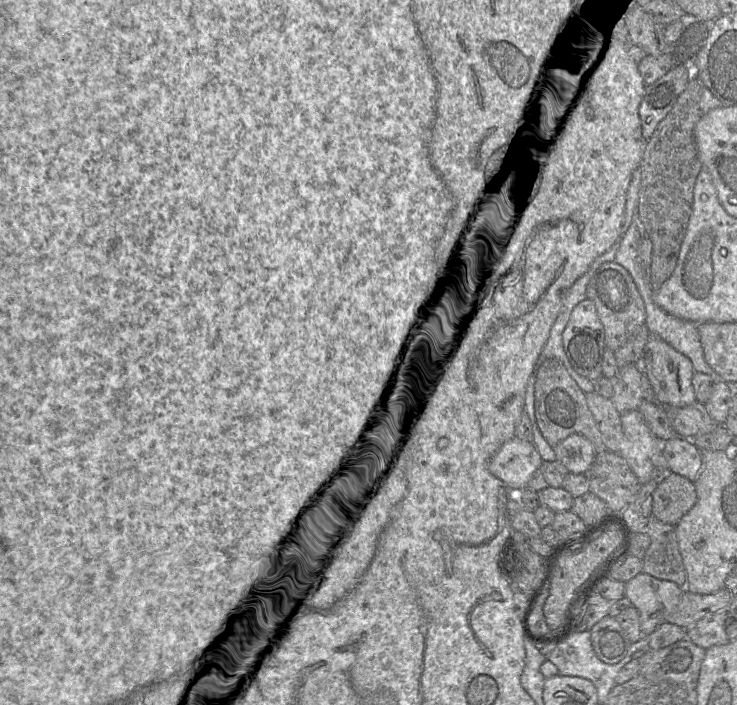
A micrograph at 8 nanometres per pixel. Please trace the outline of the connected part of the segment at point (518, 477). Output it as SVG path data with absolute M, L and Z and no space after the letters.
M513 437L494 454L487 468L508 489L523 490L541 463L542 459L532 442Z

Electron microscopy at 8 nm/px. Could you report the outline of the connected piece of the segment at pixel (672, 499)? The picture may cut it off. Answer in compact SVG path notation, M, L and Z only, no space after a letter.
M669 472L653 492L652 518L676 525L696 502L694 482L677 473Z

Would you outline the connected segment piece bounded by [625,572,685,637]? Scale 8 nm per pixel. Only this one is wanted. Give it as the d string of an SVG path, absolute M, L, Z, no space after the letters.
M643 572L625 583L625 597L639 611L641 637L648 636L658 625L665 622L665 618L678 605L684 590L685 588L674 582L658 579Z

